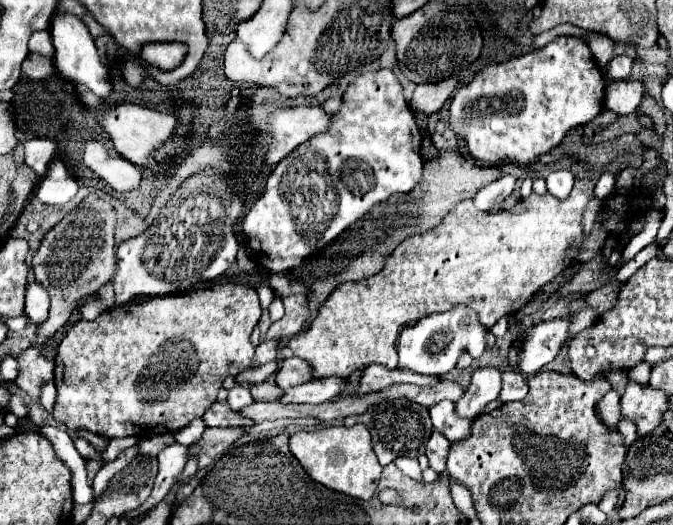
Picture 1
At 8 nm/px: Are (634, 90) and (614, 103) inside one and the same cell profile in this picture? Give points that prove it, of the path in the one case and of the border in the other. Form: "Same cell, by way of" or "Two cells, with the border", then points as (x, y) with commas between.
Same cell, by way of (623, 96)

